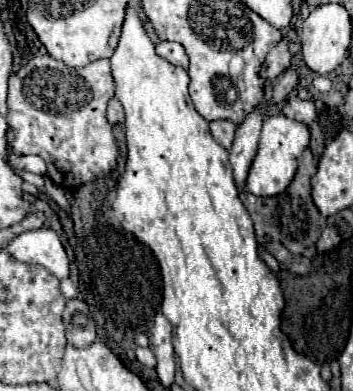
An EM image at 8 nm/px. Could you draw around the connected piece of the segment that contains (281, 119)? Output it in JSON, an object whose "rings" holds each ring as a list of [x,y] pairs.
{"rings":[[[281,113],[267,115],[267,119],[263,121],[259,149],[257,149],[257,155],[255,155],[253,163],[251,163],[249,175],[247,175],[245,191],[253,193],[253,195],[261,195],[261,197],[279,195],[281,191],[285,191],[287,185],[291,183],[293,175],[295,175],[297,159],[301,157],[301,153],[303,153],[303,149],[307,145],[309,145],[309,129],[307,129],[305,123],[287,119]]]}

